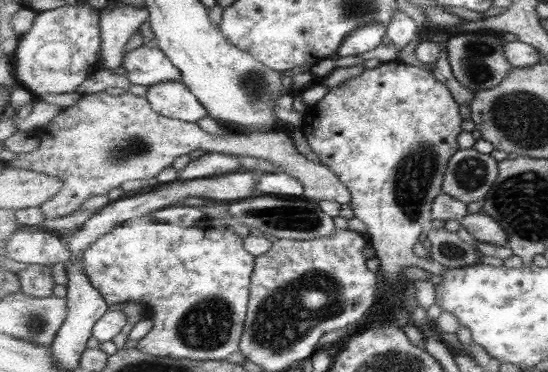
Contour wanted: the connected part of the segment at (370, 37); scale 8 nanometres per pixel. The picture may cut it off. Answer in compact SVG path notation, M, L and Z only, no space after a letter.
M373 23L362 26L351 34L342 42L337 52L340 56L363 54L363 52L371 52L375 48L383 45L383 39L387 34L387 27L383 23Z

